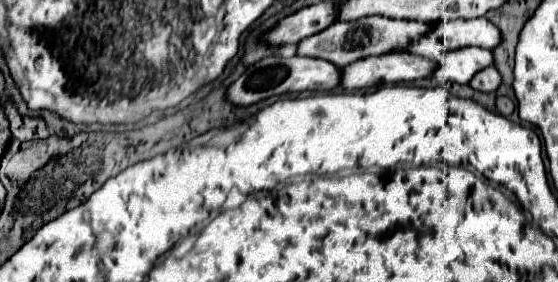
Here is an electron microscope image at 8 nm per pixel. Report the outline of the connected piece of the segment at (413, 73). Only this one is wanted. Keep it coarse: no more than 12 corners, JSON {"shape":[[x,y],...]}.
{"shape":[[412,52],[362,58],[342,70],[342,88],[412,82],[436,62]]}

